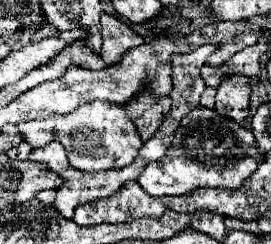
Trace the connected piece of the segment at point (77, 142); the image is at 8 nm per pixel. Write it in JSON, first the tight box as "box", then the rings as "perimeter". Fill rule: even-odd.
{"box":[18,101,142,171],"perimeter":[[[106,101],[84,103],[82,107],[78,107],[78,111],[66,115],[52,115],[48,119],[26,121],[20,123],[18,129],[22,131],[22,135],[26,135],[24,141],[28,141],[34,149],[48,145],[50,141],[60,141],[66,149],[70,165],[78,171],[102,171],[102,169],[126,167],[136,159],[138,149],[142,147],[142,139],[126,109],[122,105]]]}

